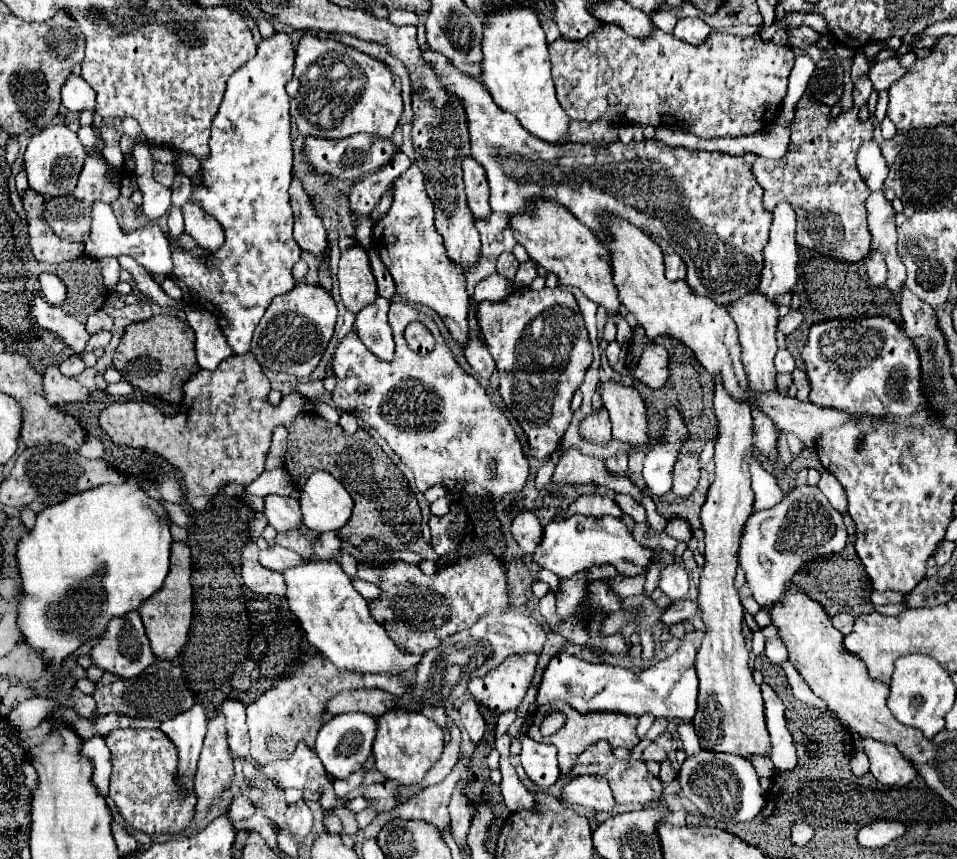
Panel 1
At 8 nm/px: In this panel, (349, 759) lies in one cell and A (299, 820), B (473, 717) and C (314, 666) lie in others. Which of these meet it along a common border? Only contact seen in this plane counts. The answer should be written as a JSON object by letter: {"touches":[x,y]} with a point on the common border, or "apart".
{"A":"apart","B":"apart","C":{"touches":[317,732]}}

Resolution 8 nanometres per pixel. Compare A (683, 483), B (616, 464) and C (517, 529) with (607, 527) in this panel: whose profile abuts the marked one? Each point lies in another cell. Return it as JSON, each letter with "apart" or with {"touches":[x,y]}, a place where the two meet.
{"A":"apart","B":"apart","C":{"touches":[539,541]}}

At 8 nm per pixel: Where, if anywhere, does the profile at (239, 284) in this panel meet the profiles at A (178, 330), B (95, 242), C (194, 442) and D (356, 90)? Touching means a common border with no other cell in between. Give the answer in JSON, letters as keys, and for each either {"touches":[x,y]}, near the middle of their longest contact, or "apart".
{"A":"apart","B":{"touches":[172,261]},"C":{"touches":[240,354]},"D":{"touches":[287,83]}}

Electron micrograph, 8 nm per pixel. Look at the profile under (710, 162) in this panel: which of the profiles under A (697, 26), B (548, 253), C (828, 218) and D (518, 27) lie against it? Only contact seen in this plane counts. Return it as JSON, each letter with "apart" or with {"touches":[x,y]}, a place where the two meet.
{"A":"apart","B":{"touches":[569,212]},"C":{"touches":[761,188]},"D":{"touches":[517,119]}}

